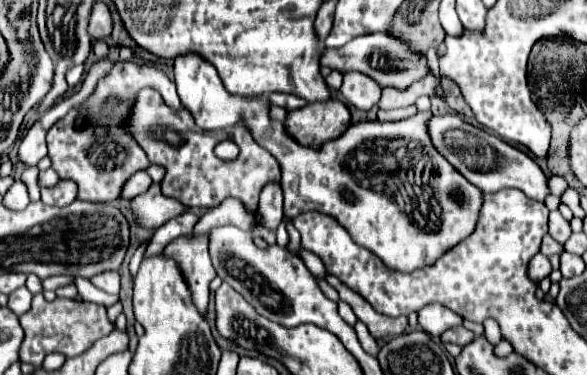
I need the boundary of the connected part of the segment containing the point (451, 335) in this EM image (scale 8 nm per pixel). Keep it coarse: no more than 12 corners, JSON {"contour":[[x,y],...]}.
{"contour":[[464,326],[450,328],[440,336],[444,344],[466,346],[474,332]]}

